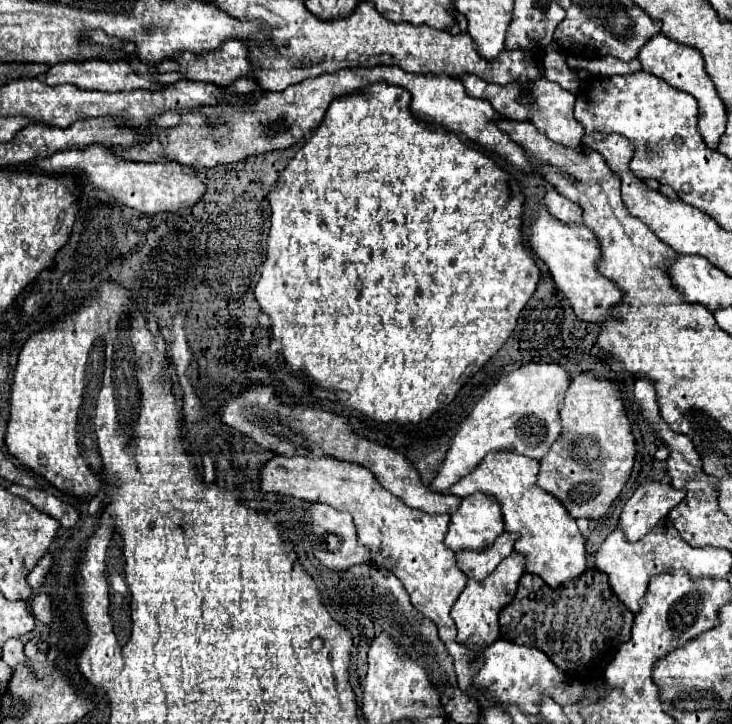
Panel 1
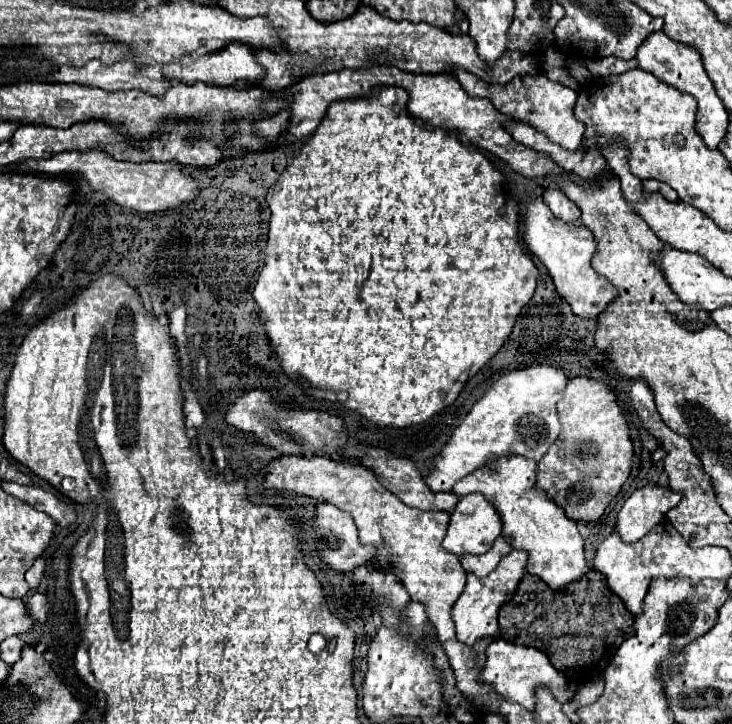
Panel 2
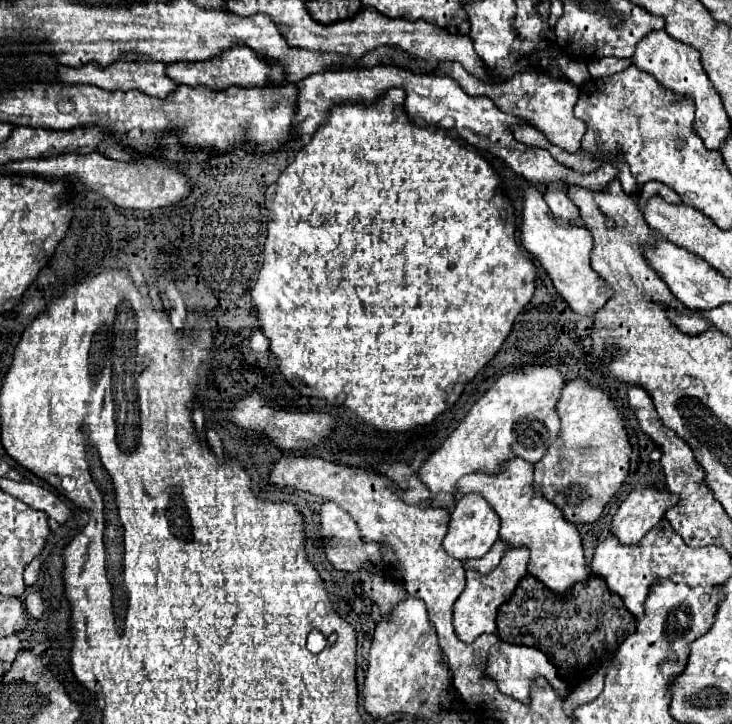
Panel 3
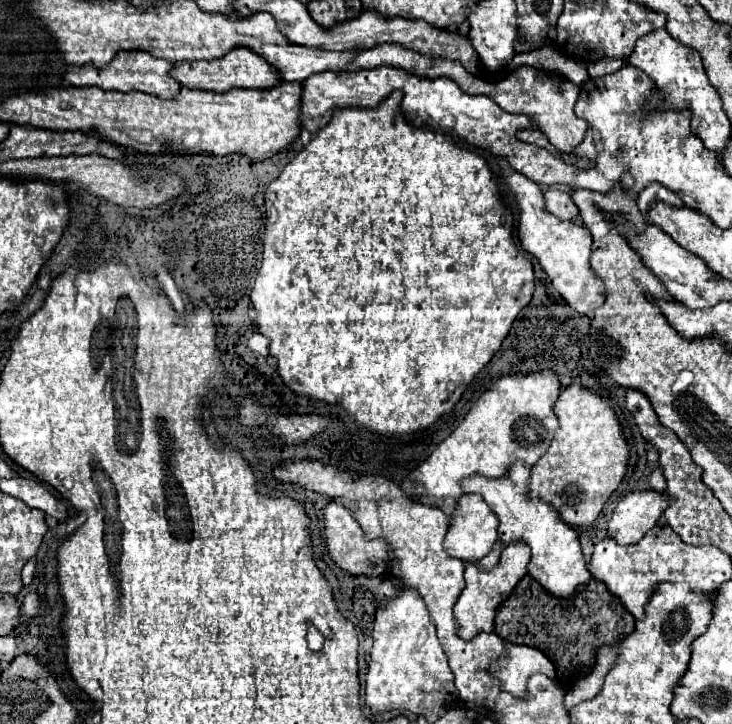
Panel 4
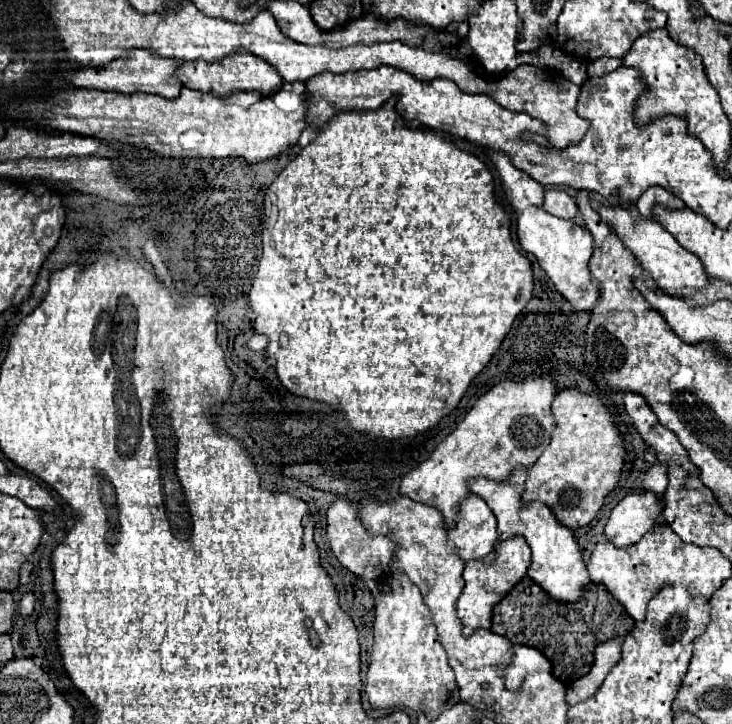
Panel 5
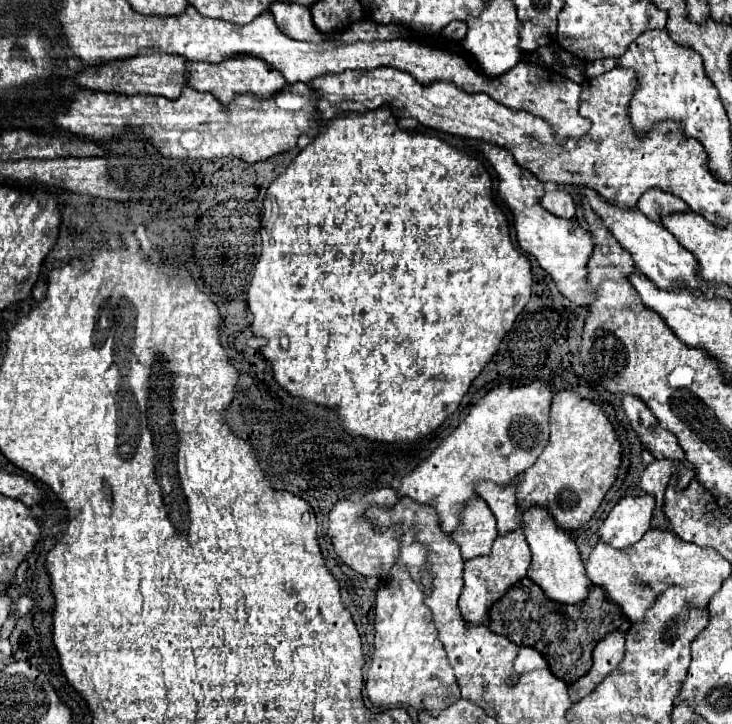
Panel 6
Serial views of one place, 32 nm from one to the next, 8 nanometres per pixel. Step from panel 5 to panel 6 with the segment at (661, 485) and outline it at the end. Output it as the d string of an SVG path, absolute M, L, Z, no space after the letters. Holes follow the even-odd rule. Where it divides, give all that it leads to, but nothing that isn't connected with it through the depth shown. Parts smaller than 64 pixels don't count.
M656 460L652 462L642 478L640 478L640 490L642 492L648 492L656 498L656 516L652 520L654 526L658 528L666 528L670 522L666 520L664 512L662 512L662 506L664 506L664 492L666 492L666 486L670 482L670 476L674 474L674 470L680 470L680 488L684 488L690 480L692 480L692 470L684 468L684 464L680 462L672 462L672 460Z

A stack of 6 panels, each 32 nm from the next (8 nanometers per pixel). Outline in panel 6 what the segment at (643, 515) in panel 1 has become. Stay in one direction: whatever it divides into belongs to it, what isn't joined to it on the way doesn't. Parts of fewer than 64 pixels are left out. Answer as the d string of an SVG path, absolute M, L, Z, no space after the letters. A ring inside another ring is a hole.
M650 494L626 496L608 514L600 528L600 538L614 548L628 548L636 544L648 528L652 528L652 516L656 500Z

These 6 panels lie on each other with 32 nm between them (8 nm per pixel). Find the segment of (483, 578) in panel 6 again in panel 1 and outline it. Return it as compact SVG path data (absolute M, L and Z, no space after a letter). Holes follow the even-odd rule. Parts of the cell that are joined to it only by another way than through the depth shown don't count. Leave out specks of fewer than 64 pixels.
M512 554L504 558L498 568L482 582L468 580L466 588L458 596L450 616L458 628L456 642L464 644L466 648L486 648L494 644L500 638L500 624L498 624L498 614L502 608L506 608L512 602L512 596L516 594L516 586L520 576L524 574L524 556Z

